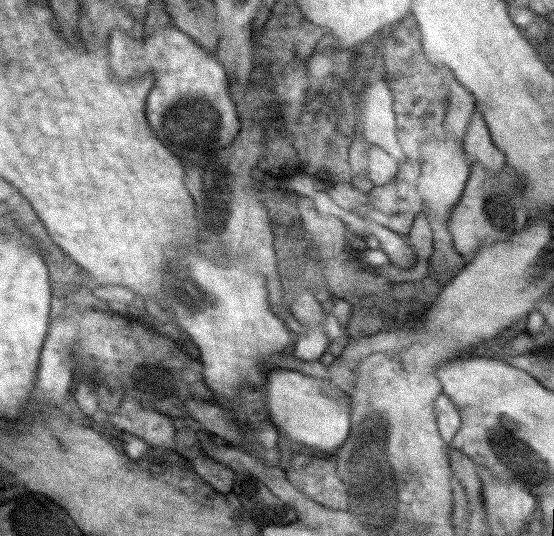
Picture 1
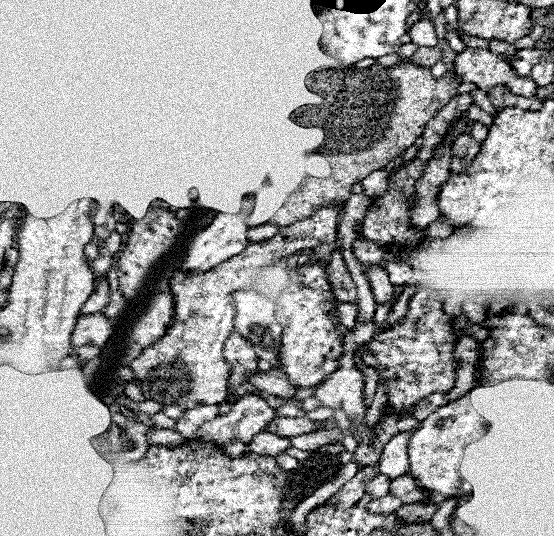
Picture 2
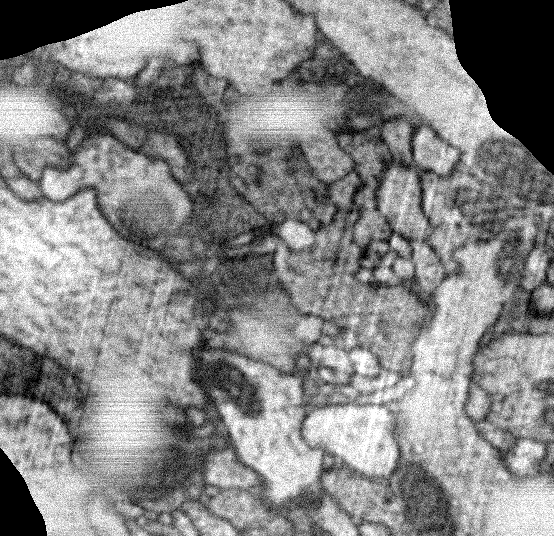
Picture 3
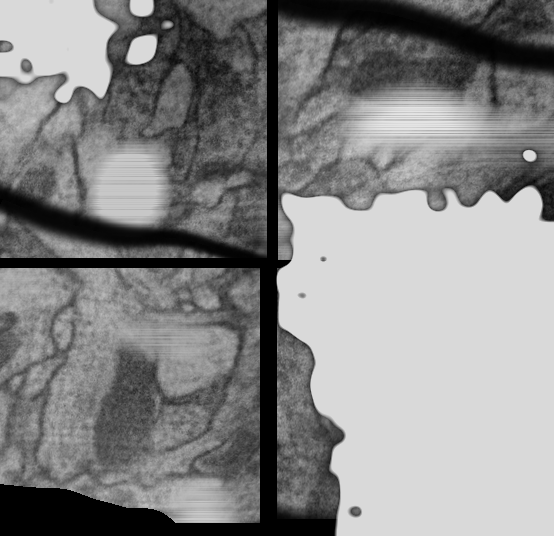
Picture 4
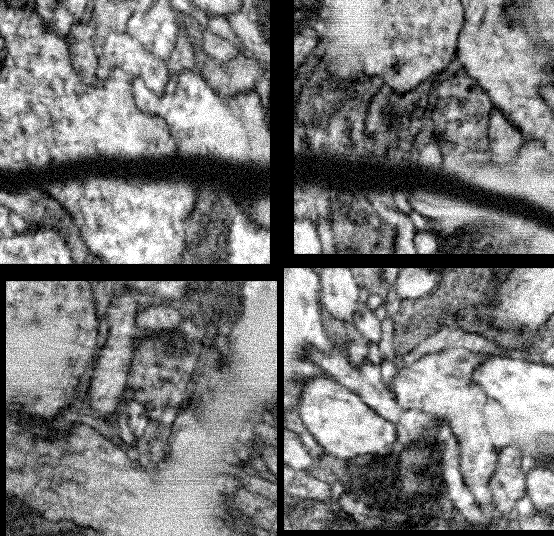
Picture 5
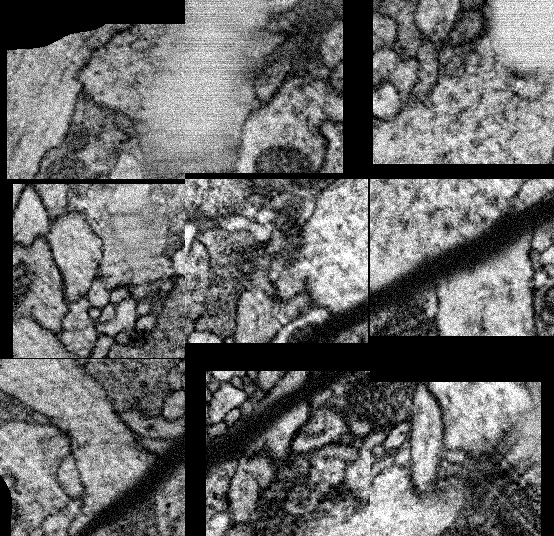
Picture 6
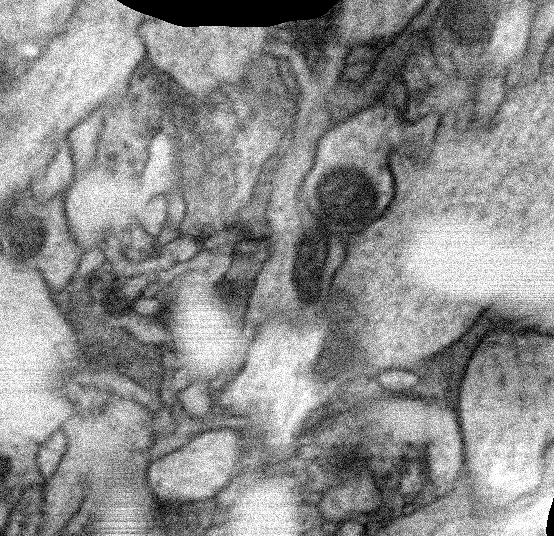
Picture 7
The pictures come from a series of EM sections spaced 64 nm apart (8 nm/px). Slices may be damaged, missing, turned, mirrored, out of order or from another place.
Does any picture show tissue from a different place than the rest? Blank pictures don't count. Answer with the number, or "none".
2

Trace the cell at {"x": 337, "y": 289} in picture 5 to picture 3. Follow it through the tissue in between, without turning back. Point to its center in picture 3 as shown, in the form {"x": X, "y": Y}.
{"x": 338, "y": 359}

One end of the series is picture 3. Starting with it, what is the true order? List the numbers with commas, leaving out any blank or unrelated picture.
3, 6, 4, 1, 7, 5

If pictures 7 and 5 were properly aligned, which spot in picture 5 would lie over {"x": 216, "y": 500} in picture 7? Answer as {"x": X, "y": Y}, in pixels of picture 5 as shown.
{"x": 325, "y": 454}

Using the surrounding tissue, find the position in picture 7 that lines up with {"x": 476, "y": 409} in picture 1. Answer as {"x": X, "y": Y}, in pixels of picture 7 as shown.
{"x": 23, "y": 442}

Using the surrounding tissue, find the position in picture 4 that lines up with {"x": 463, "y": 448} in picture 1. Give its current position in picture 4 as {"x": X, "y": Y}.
{"x": 43, "y": 355}

